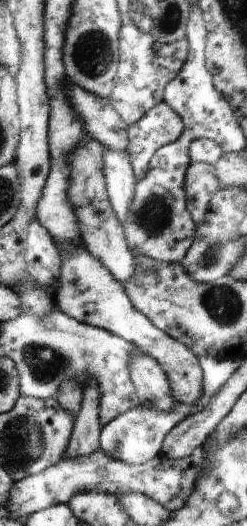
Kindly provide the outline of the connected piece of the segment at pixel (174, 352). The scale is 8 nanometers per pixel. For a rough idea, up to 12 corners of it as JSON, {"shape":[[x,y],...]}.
{"shape":[[82,244],[62,256],[57,309],[135,343],[173,399],[203,395],[198,356],[155,327]]}

